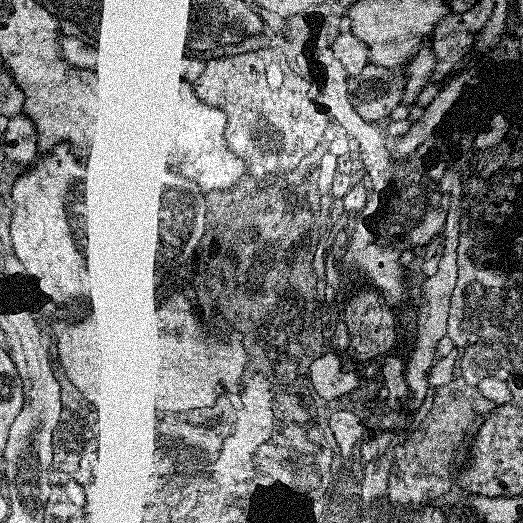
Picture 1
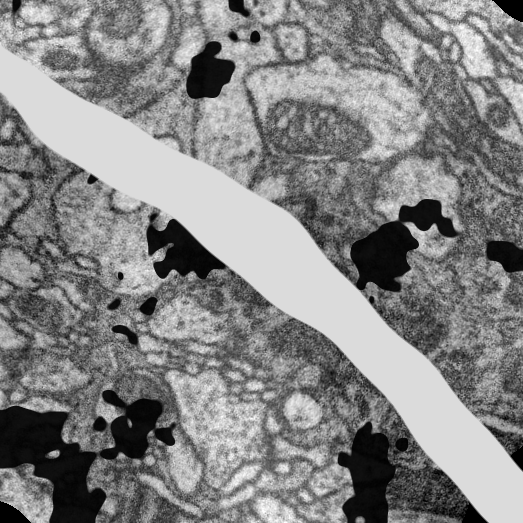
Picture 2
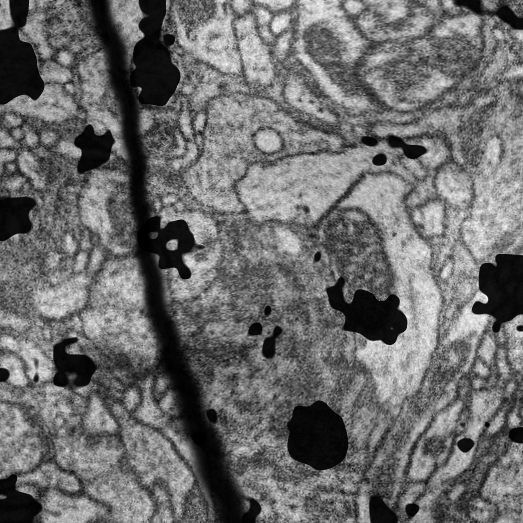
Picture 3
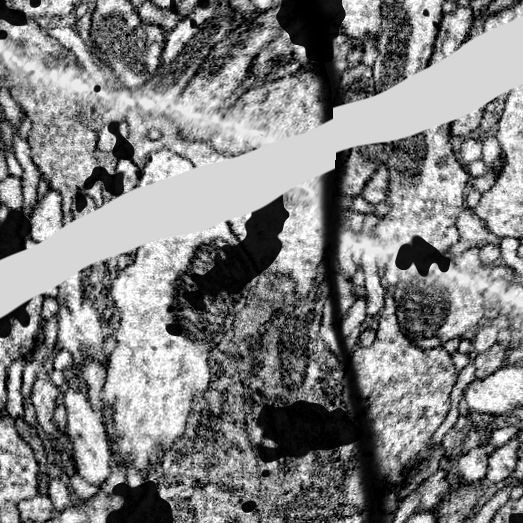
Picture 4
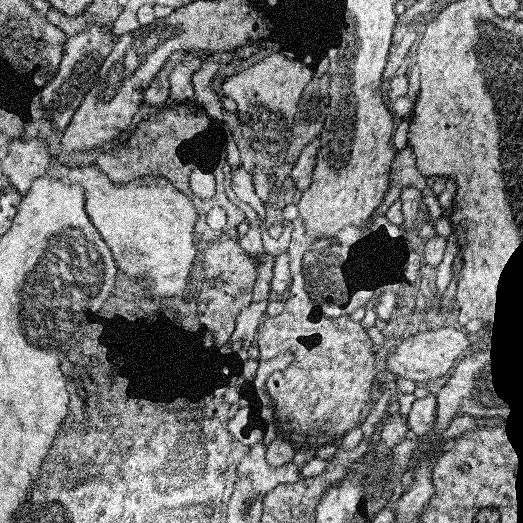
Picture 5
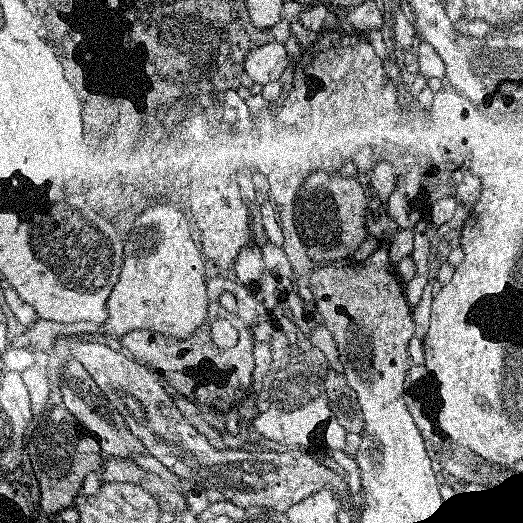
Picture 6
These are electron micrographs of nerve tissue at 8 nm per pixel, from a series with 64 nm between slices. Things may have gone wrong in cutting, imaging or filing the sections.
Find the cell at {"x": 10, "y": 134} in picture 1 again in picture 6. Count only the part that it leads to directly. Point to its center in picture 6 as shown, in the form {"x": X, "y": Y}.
{"x": 27, "y": 315}

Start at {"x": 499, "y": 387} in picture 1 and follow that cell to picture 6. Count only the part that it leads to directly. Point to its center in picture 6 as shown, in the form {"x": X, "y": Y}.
{"x": 429, "y": 63}

